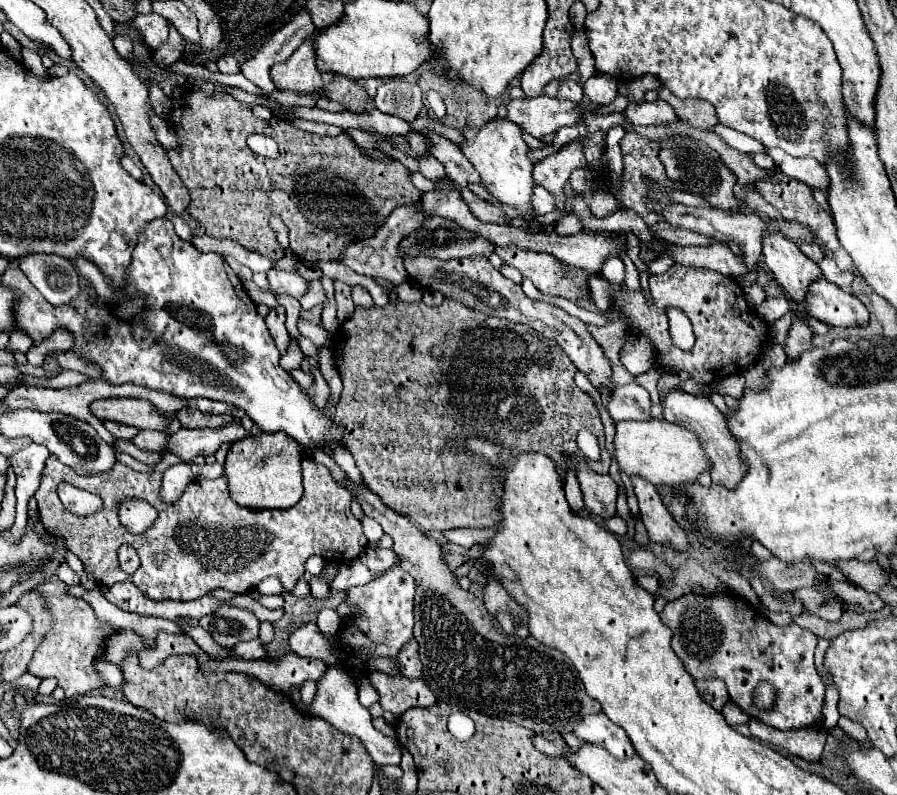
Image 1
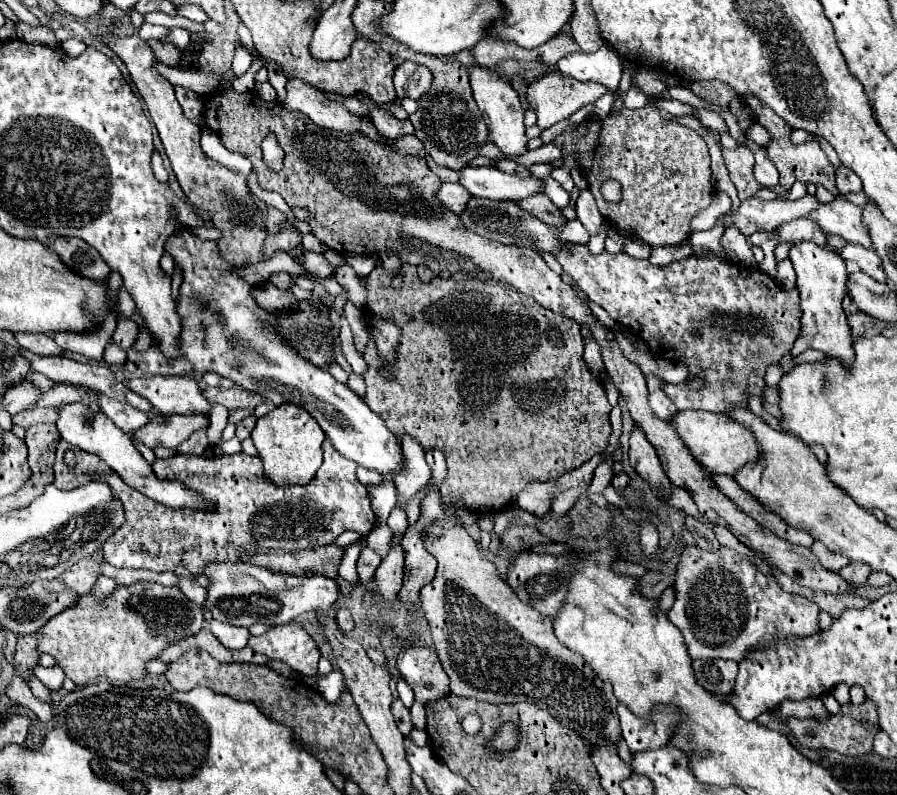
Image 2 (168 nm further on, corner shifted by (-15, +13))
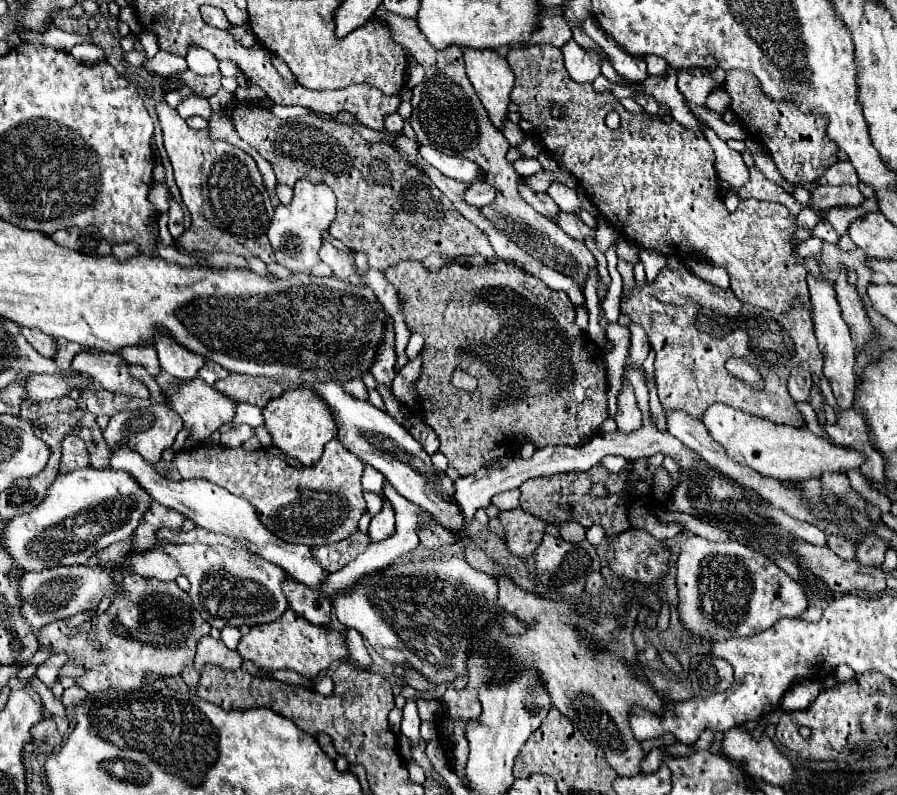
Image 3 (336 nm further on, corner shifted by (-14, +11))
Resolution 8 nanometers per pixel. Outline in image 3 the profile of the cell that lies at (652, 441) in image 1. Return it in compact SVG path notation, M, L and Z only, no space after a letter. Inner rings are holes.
M723 404L709 406L701 416L701 422L709 430L709 436L723 446L723 450L733 462L749 466L761 476L769 476L775 480L801 482L807 478L819 478L823 470L845 472L847 468L859 468L863 462L863 456L857 450L843 450L815 436L807 428L771 424L769 420L757 418L753 414L743 414Z

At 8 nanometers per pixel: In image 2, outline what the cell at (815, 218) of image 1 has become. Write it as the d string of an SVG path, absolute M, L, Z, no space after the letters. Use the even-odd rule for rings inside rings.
M748 94L748 98L742 98L742 100L752 108L754 116L756 116L756 122L762 124L762 126L770 132L770 142L766 144L766 150L768 150L770 160L774 162L774 166L776 166L778 172L780 172L780 186L782 186L782 188L790 190L790 186L792 186L796 180L808 180L808 182L818 182L818 184L822 184L826 190L838 194L838 190L836 190L836 186L834 186L834 166L830 164L830 160L828 160L826 154L822 152L822 148L820 148L820 144L818 144L816 138L812 138L812 140L808 140L808 142L804 142L804 144L794 144L794 142L790 140L790 134L794 132L792 126L788 126L774 110L768 110L768 106L764 106L764 102L760 102L758 98L752 98L750 94Z

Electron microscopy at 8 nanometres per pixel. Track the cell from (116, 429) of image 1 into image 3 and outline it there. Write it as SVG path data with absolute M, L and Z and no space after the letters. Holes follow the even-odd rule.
M83 350L79 352L71 368L89 378L93 378L101 388L113 392L113 394L123 394L123 396L137 396L137 398L149 398L149 390L133 380L127 372L127 362L119 358L117 354L103 354L103 352L93 352L93 350Z

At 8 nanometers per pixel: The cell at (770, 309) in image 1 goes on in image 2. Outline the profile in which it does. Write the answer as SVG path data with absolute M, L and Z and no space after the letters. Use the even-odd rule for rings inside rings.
M784 258L784 260L780 260L778 264L776 264L776 282L784 288L792 288L792 286L796 286L796 272L794 272L794 268L792 268L792 262L790 262L790 258Z

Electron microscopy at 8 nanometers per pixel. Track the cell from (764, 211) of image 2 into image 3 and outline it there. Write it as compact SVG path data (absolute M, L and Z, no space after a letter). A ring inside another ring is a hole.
M819 186L811 192L807 208L821 214L833 206L859 206L863 200L865 198L857 186Z

